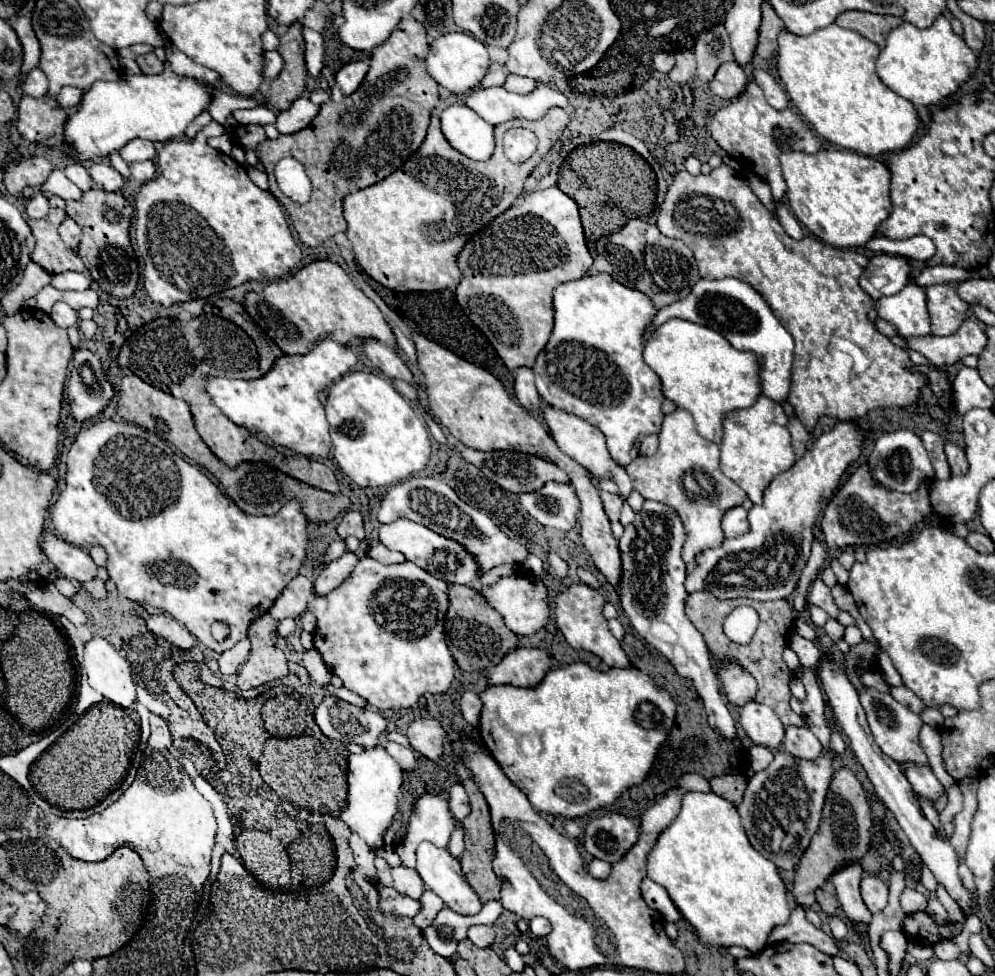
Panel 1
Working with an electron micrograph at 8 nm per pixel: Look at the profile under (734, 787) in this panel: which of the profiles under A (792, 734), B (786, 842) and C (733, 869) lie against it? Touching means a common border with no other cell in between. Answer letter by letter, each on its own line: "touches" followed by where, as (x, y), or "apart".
A: apart
B: touches (744, 791)
C: touches (724, 798)

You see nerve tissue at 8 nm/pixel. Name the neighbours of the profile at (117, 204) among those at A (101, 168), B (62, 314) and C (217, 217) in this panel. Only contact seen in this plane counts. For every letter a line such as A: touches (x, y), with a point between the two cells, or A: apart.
A: touches (106, 190)
B: apart
C: touches (133, 218)

